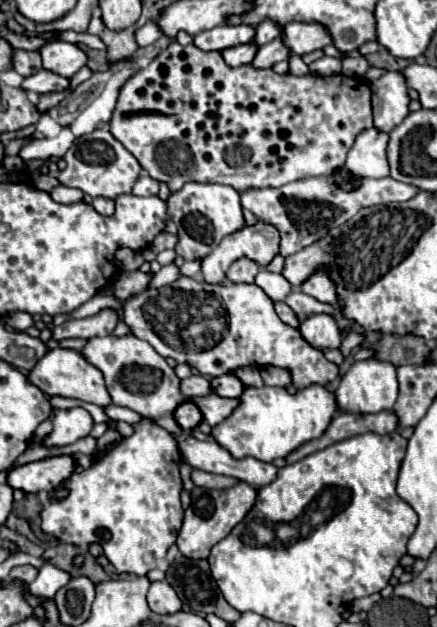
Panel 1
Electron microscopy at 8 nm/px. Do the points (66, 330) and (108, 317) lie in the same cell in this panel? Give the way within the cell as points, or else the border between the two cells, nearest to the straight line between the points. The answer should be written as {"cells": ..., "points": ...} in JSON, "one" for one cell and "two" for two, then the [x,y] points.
{"cells":"one","points":[[87,325]]}

